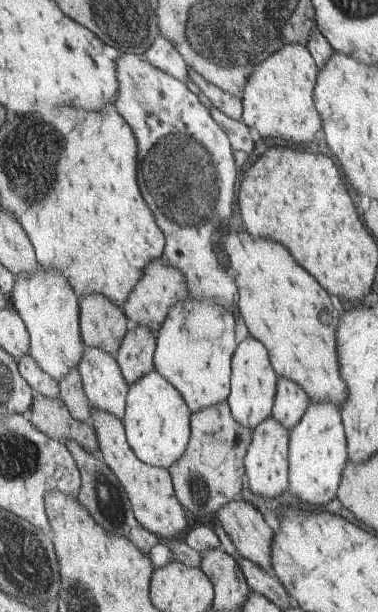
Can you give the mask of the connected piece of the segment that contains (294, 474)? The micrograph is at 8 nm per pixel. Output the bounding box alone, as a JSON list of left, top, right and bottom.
[289,401,349,504]

